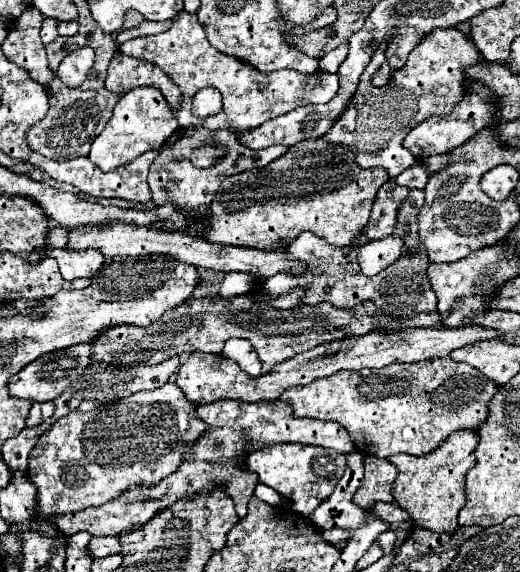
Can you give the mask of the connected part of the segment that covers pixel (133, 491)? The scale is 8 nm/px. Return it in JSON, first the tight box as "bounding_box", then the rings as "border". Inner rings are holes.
{"bounding_box":[54,400,354,536],"border":[[[282,400],[274,402],[212,402],[212,404],[200,404],[196,406],[196,416],[206,424],[206,430],[194,444],[190,444],[184,450],[182,464],[178,470],[158,484],[152,486],[134,486],[128,488],[124,494],[118,498],[94,506],[94,508],[84,508],[80,512],[72,514],[58,514],[54,516],[54,522],[60,532],[66,536],[74,536],[76,532],[88,532],[92,536],[120,536],[126,532],[134,532],[134,528],[144,526],[150,522],[158,512],[170,508],[178,500],[192,500],[194,494],[210,494],[216,488],[224,488],[226,494],[234,500],[236,512],[240,518],[246,516],[248,502],[254,496],[254,488],[258,484],[258,476],[254,476],[246,468],[246,460],[240,460],[244,454],[282,444],[282,442],[300,442],[300,444],[312,444],[312,446],[322,446],[322,448],[334,448],[342,454],[348,454],[354,450],[354,444],[350,436],[346,436],[346,430],[340,424],[330,424],[322,420],[306,420],[306,418],[296,418],[292,412],[292,406]]]}

